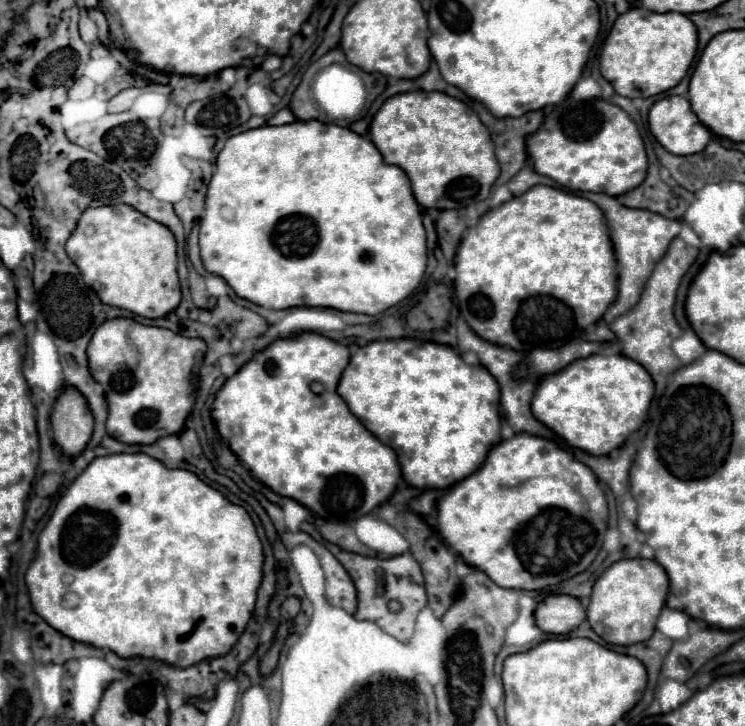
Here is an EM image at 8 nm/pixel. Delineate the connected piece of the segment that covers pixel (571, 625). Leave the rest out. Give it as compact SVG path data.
M549 596L535 610L537 626L555 636L565 636L585 620L585 608L573 596Z

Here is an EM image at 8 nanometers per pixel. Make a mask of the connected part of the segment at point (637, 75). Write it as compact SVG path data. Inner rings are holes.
M631 8L621 14L601 50L601 76L615 88L619 96L649 98L661 94L681 82L697 52L697 28L679 12L645 12Z

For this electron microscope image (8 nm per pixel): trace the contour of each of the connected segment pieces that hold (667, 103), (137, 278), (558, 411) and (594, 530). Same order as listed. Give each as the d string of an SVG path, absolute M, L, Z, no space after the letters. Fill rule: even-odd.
M667 96L649 110L649 130L671 154L697 154L711 140L711 132L699 124L687 98Z
M125 204L119 206L101 206L87 208L77 222L75 232L67 240L67 256L79 268L85 284L89 284L103 304L131 310L143 318L163 318L173 312L181 302L179 278L177 278L177 244L169 228L149 220L145 214L129 208Z
M591 354L589 358L575 360L559 374L541 380L533 396L535 408L531 410L541 424L553 430L569 446L579 448L591 456L607 456L611 450L619 448L627 440L627 436L633 434L643 424L651 398L653 398L653 380L641 364L621 354Z
M517 434L517 436L509 438L509 440L501 440L499 444L495 444L489 450L487 460L483 462L483 466L477 472L473 472L471 476L467 476L465 480L461 480L459 484L455 484L437 502L437 530L443 536L443 542L455 554L459 554L467 566L485 572L497 586L513 588L513 590L545 590L549 586L555 586L559 582L565 582L565 580L581 574L583 570L587 570L591 566L591 562L595 560L597 552L603 546L603 538L605 538L605 530L607 530L607 500L605 500L605 496L603 496L603 492L601 492L601 488L597 484L597 478L591 472L591 468L587 468L585 464L577 462L571 452L559 448L551 440L543 440L543 438L531 436L531 434Z

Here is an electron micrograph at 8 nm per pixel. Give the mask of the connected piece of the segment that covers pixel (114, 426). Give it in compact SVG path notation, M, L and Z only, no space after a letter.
M113 318L103 322L87 348L89 372L91 376L103 386L107 404L109 404L109 418L107 418L107 432L125 444L153 444L155 440L177 434L185 426L185 418L189 416L191 404L191 366L195 364L195 354L205 350L205 342L199 338L185 338L175 334L167 328L143 326L131 318Z

